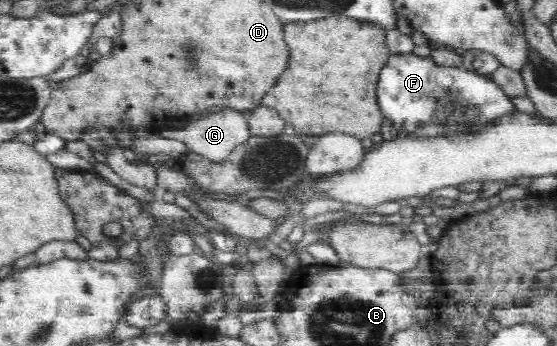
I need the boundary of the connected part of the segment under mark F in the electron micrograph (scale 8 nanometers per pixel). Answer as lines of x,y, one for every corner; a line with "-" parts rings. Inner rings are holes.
412,52
390,55
380,71
378,103
382,114
402,136
454,136
472,130
494,127
500,119
521,113
504,94
504,89
492,82
490,74
479,75
464,67
446,67
437,64
431,56

